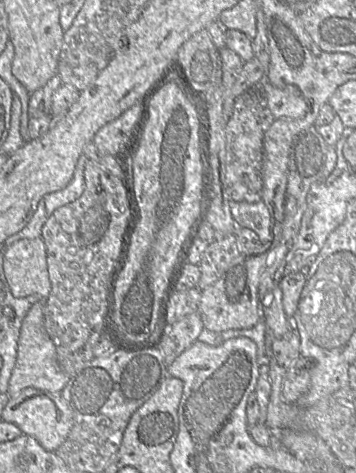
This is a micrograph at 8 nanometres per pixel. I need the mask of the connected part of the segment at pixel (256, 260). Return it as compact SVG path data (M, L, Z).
M263 244L257 252L240 253L214 284L201 291L198 312L205 329L213 332L249 329L258 322L262 311L258 298L259 283L267 267L267 259L272 261L273 256L274 251L270 252L266 244Z

